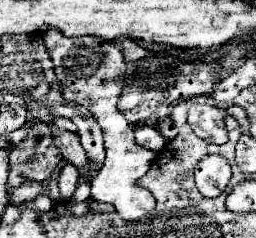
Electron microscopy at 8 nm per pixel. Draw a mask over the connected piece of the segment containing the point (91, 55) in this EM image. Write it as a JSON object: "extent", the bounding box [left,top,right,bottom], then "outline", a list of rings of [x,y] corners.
{"extent":[42,29,156,221],"outline":[[[44,29],[42,31],[44,45],[52,57],[54,73],[60,85],[60,91],[66,101],[78,103],[98,121],[104,131],[104,145],[106,145],[106,163],[92,179],[92,199],[102,203],[112,203],[120,217],[128,221],[138,221],[148,215],[156,201],[154,197],[136,185],[140,177],[146,175],[156,153],[140,147],[134,141],[134,127],[128,125],[124,115],[118,111],[116,103],[124,87],[124,57],[114,43],[100,43],[96,37],[64,37],[58,29]]]}

